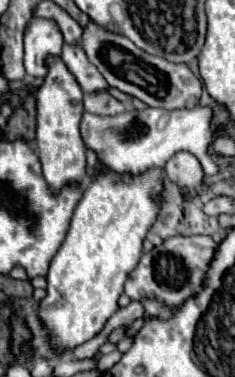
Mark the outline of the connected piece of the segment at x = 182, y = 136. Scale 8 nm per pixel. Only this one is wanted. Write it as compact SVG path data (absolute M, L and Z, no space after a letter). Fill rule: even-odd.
M193 106L189 110L163 110L163 108L147 108L147 110L129 110L129 112L123 112L123 114L117 114L117 116L97 116L97 114L91 114L91 112L85 112L83 118L81 118L81 138L85 142L87 148L91 148L99 162L105 164L107 168L115 170L115 172L145 172L153 166L165 166L165 162L181 152L181 150L187 150L191 154L195 154L199 158L199 162L203 164L203 170L205 174L217 174L219 172L219 166L211 160L211 156L207 154L207 148L215 142L215 134L211 132L211 120L213 120L213 108L211 106Z

